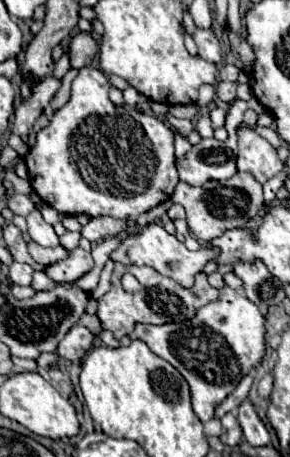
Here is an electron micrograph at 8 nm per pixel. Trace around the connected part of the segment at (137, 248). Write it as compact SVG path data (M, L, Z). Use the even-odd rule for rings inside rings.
M149 223L137 235L127 235L121 241L121 245L109 257L113 261L125 261L125 265L151 267L151 269L159 271L161 275L175 279L185 289L191 289L193 287L193 277L205 267L207 261L211 261L211 257L215 257L215 253L211 253L211 249L207 249L207 247L203 247L199 251L189 251L181 241L177 241L173 235L169 235L161 225Z

